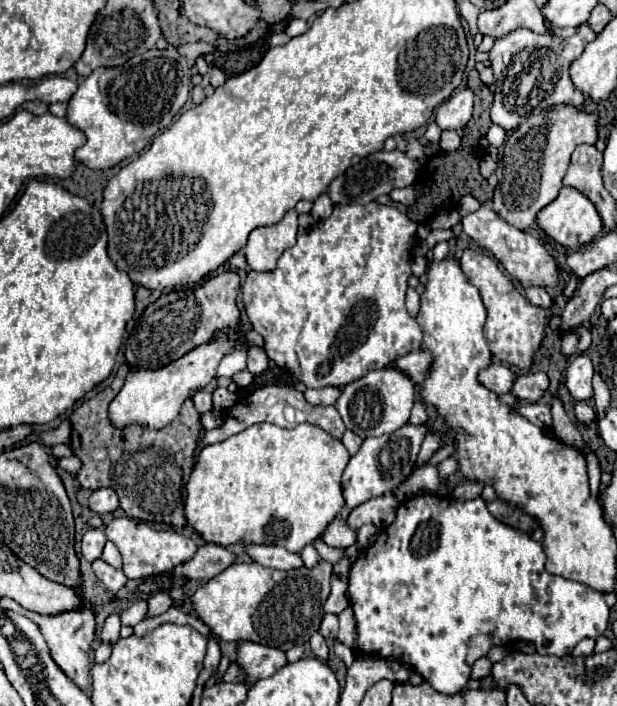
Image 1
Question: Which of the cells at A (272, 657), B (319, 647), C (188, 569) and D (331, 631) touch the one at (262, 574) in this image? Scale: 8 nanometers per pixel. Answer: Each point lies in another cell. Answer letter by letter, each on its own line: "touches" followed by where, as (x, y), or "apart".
A: touches (263, 644)
B: touches (311, 635)
C: touches (221, 571)
D: touches (321, 622)

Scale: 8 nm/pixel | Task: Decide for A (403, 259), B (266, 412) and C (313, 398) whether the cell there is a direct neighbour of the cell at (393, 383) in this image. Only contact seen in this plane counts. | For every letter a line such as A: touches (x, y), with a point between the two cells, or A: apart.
A: touches (365, 374)
B: touches (340, 416)
C: touches (337, 397)

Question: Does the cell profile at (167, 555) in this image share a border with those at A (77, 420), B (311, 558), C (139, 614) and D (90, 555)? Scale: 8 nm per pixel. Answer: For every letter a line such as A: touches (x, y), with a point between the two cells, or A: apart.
A: touches (141, 520)
B: apart
C: apart
D: touches (104, 534)

